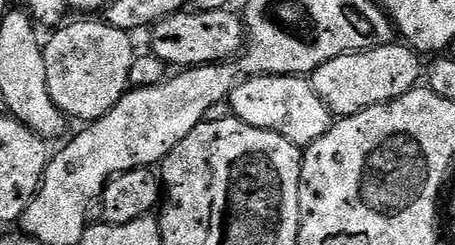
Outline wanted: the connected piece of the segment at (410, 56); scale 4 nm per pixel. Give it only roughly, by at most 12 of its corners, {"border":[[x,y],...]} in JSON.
{"border":[[404,42],[347,52],[310,73],[333,117],[422,80]]}

